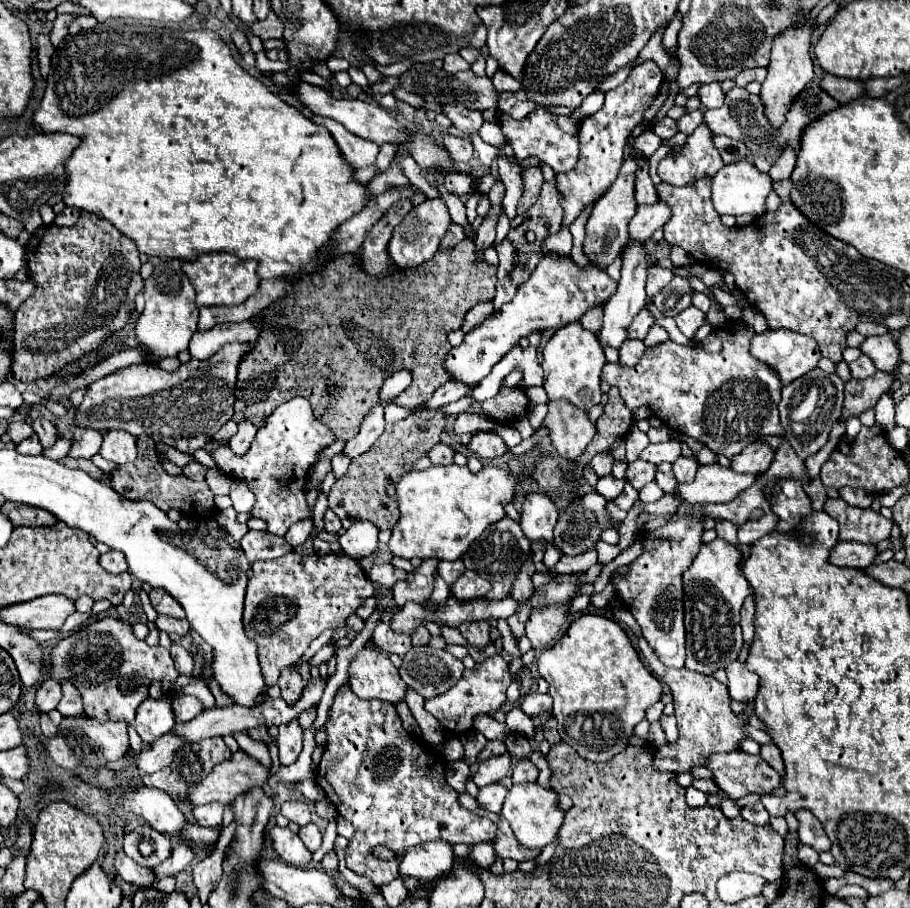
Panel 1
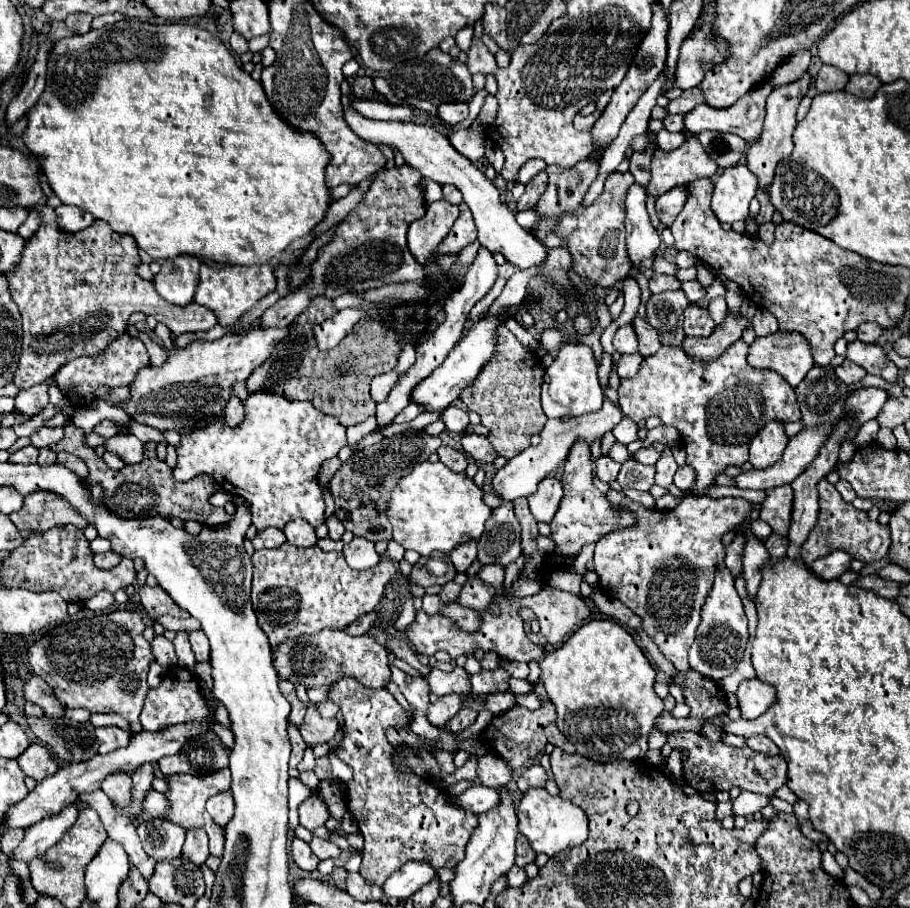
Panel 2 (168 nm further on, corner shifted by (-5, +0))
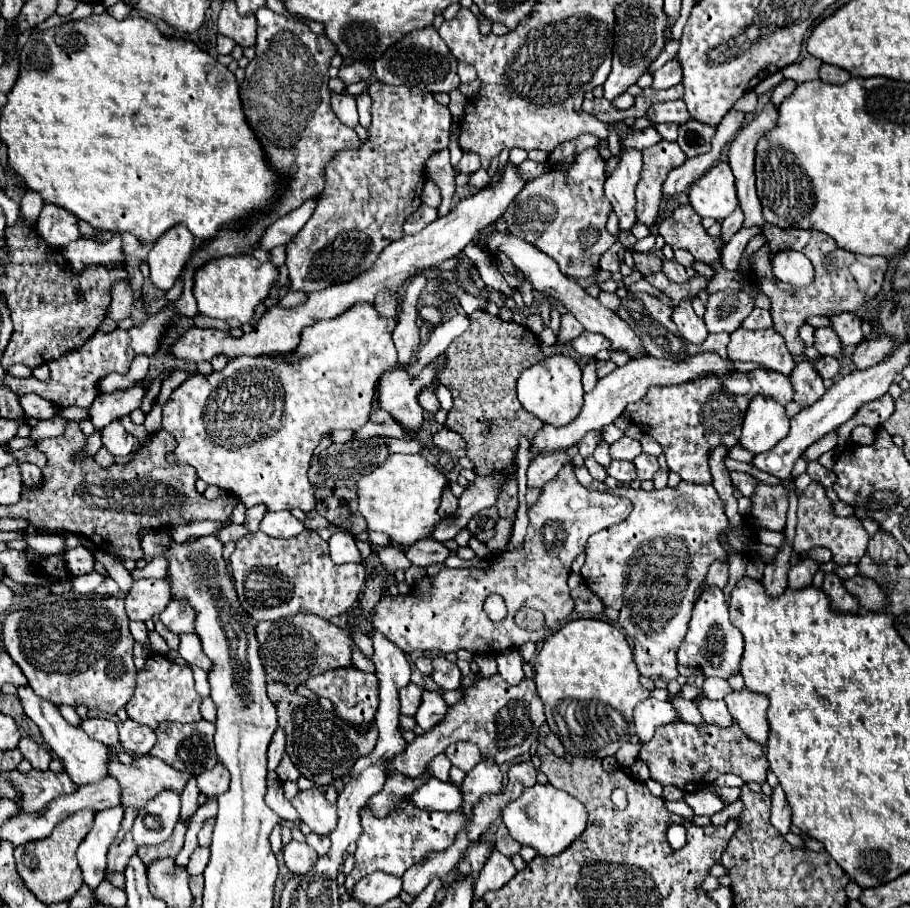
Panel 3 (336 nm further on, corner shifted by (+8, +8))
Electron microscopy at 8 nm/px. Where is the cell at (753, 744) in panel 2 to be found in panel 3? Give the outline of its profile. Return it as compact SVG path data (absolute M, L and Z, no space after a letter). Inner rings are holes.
M702 698L698 700L698 710L704 718L706 724L716 724L716 726L730 726L732 722L732 716L730 712L726 710L726 704L724 700L708 700L708 698Z

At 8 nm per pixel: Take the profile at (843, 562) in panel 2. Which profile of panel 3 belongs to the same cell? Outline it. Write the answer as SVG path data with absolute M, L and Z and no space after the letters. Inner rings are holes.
M806 558L806 560L800 560L794 568L790 568L788 572L788 588L792 590L800 590L804 586L810 586L812 584L812 576L814 572L818 570L818 562Z

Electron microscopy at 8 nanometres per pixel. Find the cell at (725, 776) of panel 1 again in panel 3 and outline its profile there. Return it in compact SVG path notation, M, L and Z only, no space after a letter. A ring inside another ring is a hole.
M670 722L656 728L652 740L642 742L642 748L636 756L638 760L648 764L650 778L660 782L662 786L676 786L684 792L698 792L704 786L712 784L720 774L732 772L738 774L744 782L766 782L768 762L764 748L756 742L750 742L746 734L742 734L738 722L722 728L716 724L686 724L686 722Z

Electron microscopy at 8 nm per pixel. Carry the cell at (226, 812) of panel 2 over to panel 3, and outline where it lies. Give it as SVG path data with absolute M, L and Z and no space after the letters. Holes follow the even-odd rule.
M218 762L212 770L202 772L196 780L198 780L200 792L206 794L206 798L212 798L212 796L220 796L222 792L228 790L228 784L230 784L230 772Z

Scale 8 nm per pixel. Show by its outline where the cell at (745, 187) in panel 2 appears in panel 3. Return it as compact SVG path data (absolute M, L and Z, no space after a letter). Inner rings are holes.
M720 162L710 168L690 186L688 200L700 218L710 216L714 220L724 220L730 216L738 208L730 166L726 162Z

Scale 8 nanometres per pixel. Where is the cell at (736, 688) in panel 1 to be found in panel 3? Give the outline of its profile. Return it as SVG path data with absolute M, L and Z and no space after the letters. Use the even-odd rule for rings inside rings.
M742 690L742 692L730 692L724 698L724 702L726 702L732 718L744 730L744 734L750 740L764 746L768 740L768 732L770 732L770 724L766 718L768 698L764 694L754 694L754 692Z

